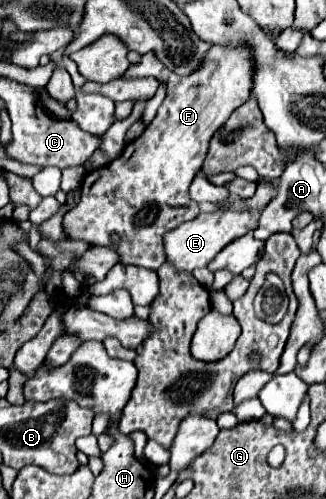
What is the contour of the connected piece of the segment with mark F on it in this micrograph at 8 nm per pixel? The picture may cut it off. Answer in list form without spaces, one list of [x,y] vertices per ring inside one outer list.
[[[214,45],[214,47],[210,47],[210,51],[204,55],[200,67],[198,67],[196,71],[192,71],[192,75],[172,75],[172,73],[170,73],[168,79],[166,79],[166,83],[168,83],[168,95],[166,95],[162,107],[158,109],[154,121],[152,121],[152,123],[146,127],[146,131],[142,133],[142,137],[138,137],[136,141],[128,143],[128,145],[124,147],[124,151],[120,153],[120,157],[116,157],[112,163],[108,163],[108,165],[104,165],[104,167],[100,167],[100,169],[96,169],[96,171],[86,173],[86,177],[84,177],[84,181],[82,181],[82,199],[80,199],[80,203],[64,215],[64,231],[66,231],[66,235],[68,235],[70,239],[82,239],[82,241],[86,241],[86,243],[90,243],[90,245],[112,247],[112,249],[120,255],[120,263],[126,263],[126,265],[132,263],[132,265],[140,265],[140,267],[146,267],[146,269],[152,269],[152,271],[156,271],[156,269],[166,261],[164,247],[162,247],[162,235],[164,235],[166,231],[178,227],[180,223],[184,223],[184,221],[188,221],[188,219],[194,219],[194,217],[200,213],[200,207],[188,197],[188,187],[190,187],[192,179],[196,177],[196,173],[198,173],[200,167],[202,167],[202,161],[204,161],[204,157],[206,157],[206,151],[208,151],[208,143],[210,143],[210,139],[212,139],[212,133],[216,133],[216,131],[228,121],[228,117],[232,115],[234,109],[238,109],[242,103],[246,103],[246,101],[250,99],[250,89],[252,89],[252,57],[248,55],[248,49],[244,49],[244,47],[224,49],[224,47]]]

